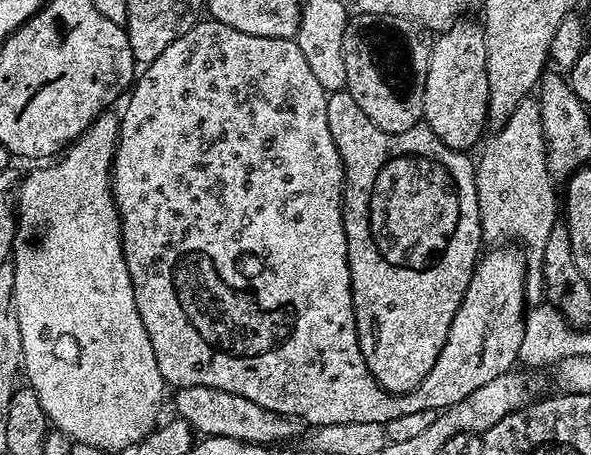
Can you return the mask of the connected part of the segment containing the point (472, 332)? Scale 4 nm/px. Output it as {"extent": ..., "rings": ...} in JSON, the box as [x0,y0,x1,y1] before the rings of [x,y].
{"extent":[112,17,528,427],"rings":[[[211,17],[201,18],[182,37],[178,37],[174,45],[169,45],[155,61],[139,72],[127,96],[129,99],[124,107],[124,115],[119,116],[120,136],[116,139],[116,152],[112,158],[112,196],[120,214],[122,253],[134,285],[134,305],[138,305],[138,317],[142,317],[142,325],[146,325],[146,333],[150,337],[150,345],[154,345],[154,357],[158,357],[158,369],[165,384],[172,386],[173,383],[176,389],[190,385],[226,389],[226,393],[238,393],[238,397],[247,397],[262,405],[262,409],[270,409],[279,415],[291,415],[301,424],[312,427],[346,425],[346,421],[385,424],[419,411],[439,413],[445,407],[458,405],[458,401],[462,401],[462,397],[470,397],[474,389],[482,389],[482,385],[494,381],[494,377],[502,377],[517,366],[526,314],[524,282],[528,264],[524,262],[523,250],[516,245],[496,245],[485,250],[476,264],[476,272],[470,277],[470,285],[466,285],[462,305],[458,305],[458,313],[454,313],[446,345],[442,345],[442,353],[438,353],[434,369],[430,369],[419,385],[405,395],[394,395],[380,387],[362,357],[360,342],[356,340],[356,311],[352,308],[348,242],[342,210],[344,162],[340,160],[334,137],[330,137],[330,125],[326,125],[328,96],[329,92],[318,85],[295,39],[254,37]]]}

